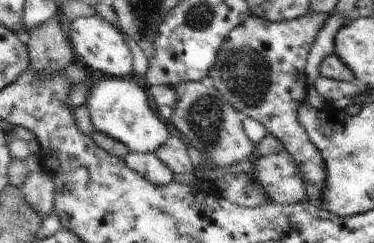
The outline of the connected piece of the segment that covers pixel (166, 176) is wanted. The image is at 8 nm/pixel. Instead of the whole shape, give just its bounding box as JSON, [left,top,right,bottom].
[124,150,173,185]

